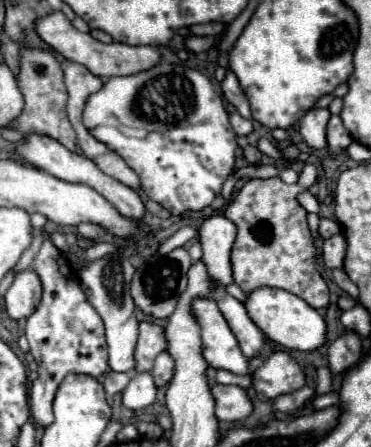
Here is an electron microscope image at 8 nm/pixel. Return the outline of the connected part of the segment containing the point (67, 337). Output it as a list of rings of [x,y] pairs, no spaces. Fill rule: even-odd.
[[[46,237],[32,267],[40,275],[44,293],[40,305],[28,317],[26,323],[30,353],[38,361],[38,379],[32,383],[30,389],[30,413],[36,423],[48,427],[54,421],[52,417],[54,393],[68,373],[86,373],[92,377],[102,377],[110,367],[108,367],[104,325],[100,315],[88,303],[80,283],[66,283],[74,277],[66,255],[60,249],[56,249]]]

